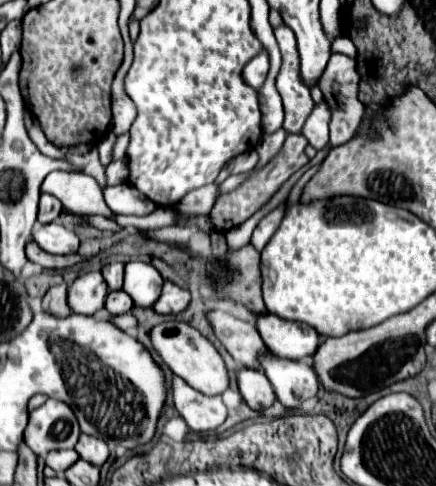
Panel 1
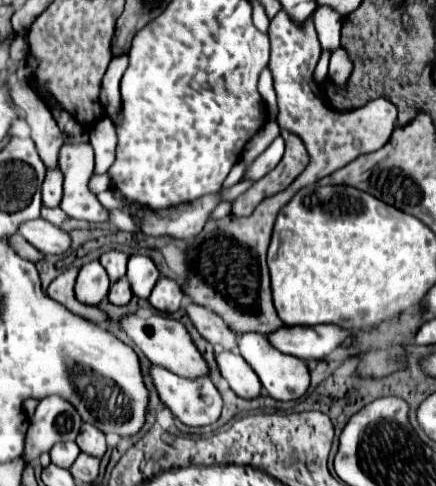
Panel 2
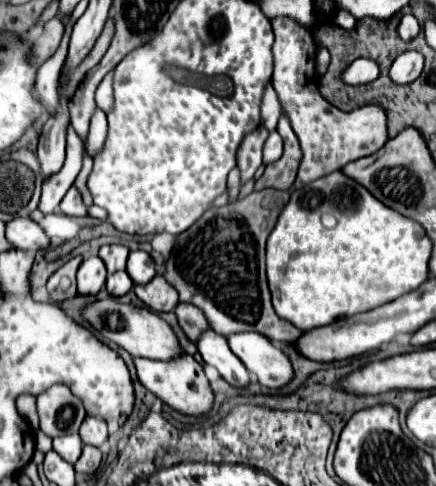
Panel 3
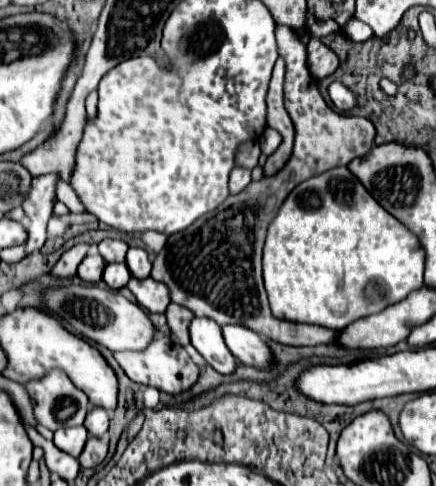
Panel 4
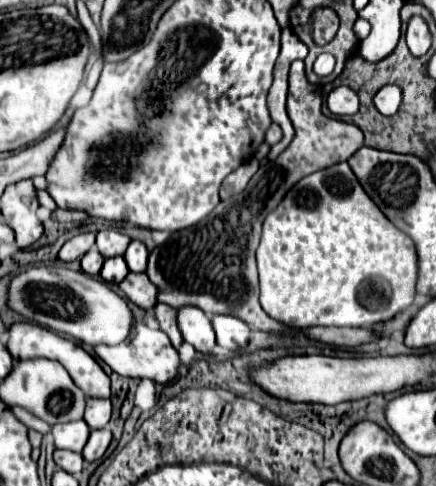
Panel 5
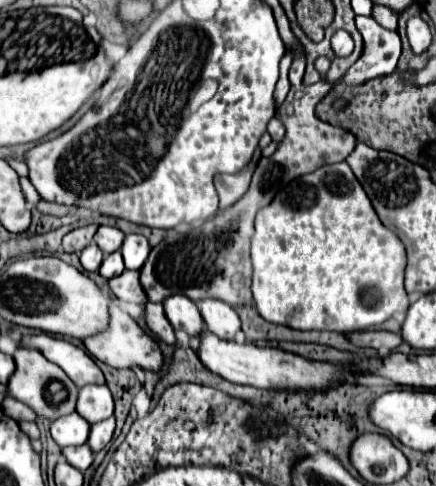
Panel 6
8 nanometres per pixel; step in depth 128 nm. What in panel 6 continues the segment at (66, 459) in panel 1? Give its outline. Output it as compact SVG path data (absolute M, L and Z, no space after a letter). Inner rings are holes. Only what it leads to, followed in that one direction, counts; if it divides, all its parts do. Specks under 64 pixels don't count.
M76 412L62 416L50 424L50 434L58 446L80 446L86 444L90 424Z

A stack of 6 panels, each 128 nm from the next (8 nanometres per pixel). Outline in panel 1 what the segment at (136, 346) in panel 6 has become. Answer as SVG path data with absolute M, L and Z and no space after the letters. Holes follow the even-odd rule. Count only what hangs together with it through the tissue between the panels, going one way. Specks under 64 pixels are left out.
M172 376L172 396L176 410L194 432L214 430L226 420L222 396L206 396L178 376Z

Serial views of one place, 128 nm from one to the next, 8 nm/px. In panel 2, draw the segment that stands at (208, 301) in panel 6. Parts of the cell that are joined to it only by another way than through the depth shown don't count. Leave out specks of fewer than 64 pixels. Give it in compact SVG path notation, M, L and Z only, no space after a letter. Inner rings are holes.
M256 332L240 334L238 336L238 352L250 364L250 368L256 372L256 376L260 378L264 390L274 400L284 400L284 402L286 400L296 400L308 390L310 374L308 374L306 364L296 356L288 356L288 354L282 354L280 350L276 350L266 336L260 336Z

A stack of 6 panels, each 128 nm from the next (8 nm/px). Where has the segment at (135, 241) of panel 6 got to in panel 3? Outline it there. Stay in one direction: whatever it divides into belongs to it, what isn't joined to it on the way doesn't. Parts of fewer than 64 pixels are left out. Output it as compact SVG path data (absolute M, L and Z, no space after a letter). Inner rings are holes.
M134 250L128 256L128 268L126 272L130 274L130 278L134 280L134 284L146 284L148 280L154 278L156 270L154 270L154 260L150 258L148 252L144 250Z

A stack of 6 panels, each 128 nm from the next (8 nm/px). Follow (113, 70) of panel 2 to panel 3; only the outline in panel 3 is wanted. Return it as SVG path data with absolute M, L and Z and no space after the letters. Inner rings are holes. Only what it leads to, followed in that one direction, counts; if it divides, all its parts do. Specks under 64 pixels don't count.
M112 72L104 76L104 80L100 82L98 90L96 90L96 104L98 108L102 108L104 112L108 112L108 108L112 108Z

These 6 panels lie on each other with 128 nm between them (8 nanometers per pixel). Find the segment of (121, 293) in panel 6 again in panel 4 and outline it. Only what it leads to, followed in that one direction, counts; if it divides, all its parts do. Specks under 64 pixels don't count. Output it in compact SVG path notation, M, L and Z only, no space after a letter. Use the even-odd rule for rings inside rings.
M130 278L128 288L136 296L138 304L148 312L164 312L164 308L170 304L166 284L156 282L152 278L144 278L144 280Z

